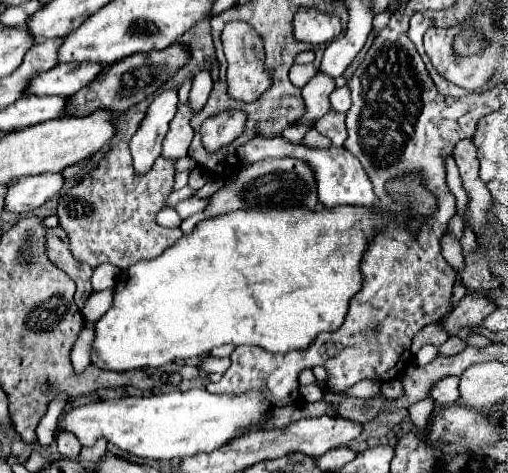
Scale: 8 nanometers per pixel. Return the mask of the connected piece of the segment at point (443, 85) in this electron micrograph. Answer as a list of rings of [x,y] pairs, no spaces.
[[[426,61],[426,69],[428,69],[428,73],[430,73],[430,77],[432,77],[432,81],[434,81],[438,93],[442,93],[442,95],[456,95],[456,97],[468,93],[466,89],[458,89],[456,85],[452,85],[452,83],[448,83],[444,77],[440,77],[440,75],[434,71],[434,67],[430,65],[430,61]]]

